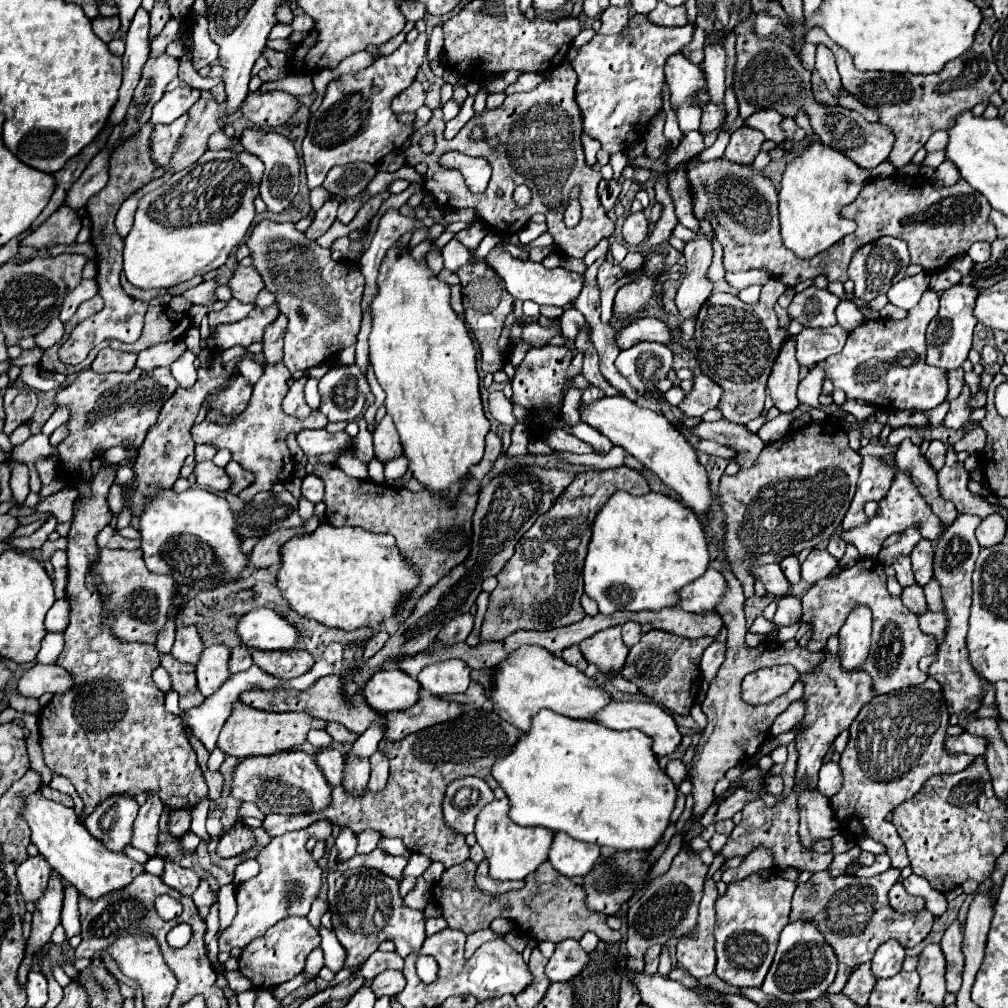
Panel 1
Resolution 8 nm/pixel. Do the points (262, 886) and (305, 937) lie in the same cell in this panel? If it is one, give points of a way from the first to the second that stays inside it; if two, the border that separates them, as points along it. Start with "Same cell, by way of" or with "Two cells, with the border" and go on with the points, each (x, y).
Two cells, with the border (243, 949), (253, 940), (264, 936), (271, 926), (277, 925), (281, 920), (293, 916), (307, 917)

